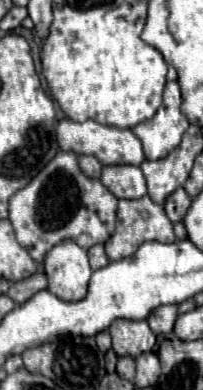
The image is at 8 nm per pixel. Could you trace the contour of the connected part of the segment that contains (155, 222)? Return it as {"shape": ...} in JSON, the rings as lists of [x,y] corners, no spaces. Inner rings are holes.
{"shape":[[[143,196],[143,198],[137,198],[137,200],[119,200],[115,234],[105,242],[107,258],[109,258],[109,260],[127,258],[127,256],[131,256],[131,254],[135,254],[135,250],[137,250],[143,242],[147,242],[147,240],[175,242],[173,224],[171,224],[171,220],[165,216],[163,206],[161,206],[161,204],[155,204],[149,196]]]}

